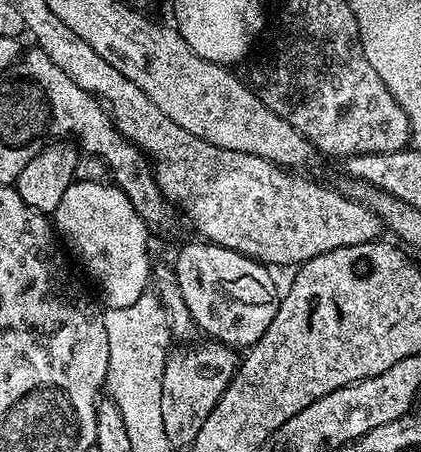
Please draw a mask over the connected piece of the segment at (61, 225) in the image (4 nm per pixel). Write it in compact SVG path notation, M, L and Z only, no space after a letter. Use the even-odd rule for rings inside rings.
M74 180L63 191L55 214L55 229L62 238L69 240L87 272L105 296L110 309L131 307L135 299L143 296L151 285L151 260L149 240L151 234L146 223L131 207L131 199L118 185L108 180L87 182Z

